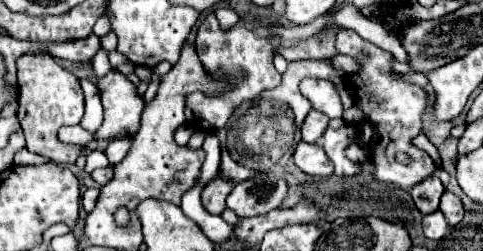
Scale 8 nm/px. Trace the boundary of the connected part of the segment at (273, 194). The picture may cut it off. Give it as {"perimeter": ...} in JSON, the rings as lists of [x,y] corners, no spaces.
{"perimeter":[[[257,172],[253,178],[239,182],[231,194],[227,196],[227,208],[231,208],[237,216],[259,216],[279,208],[287,196],[287,180],[277,172]]]}

